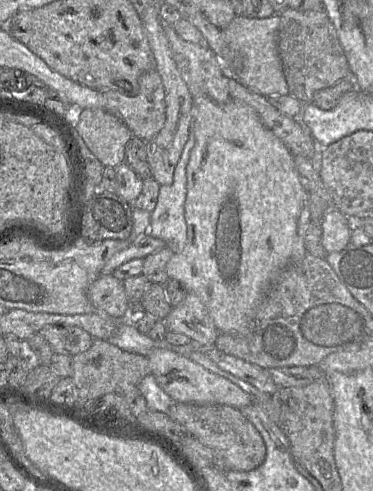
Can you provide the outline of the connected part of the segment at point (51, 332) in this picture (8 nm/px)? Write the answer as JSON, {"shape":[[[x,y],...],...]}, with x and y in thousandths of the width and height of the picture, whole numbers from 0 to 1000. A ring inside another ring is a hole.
{"shape":[[[126,662],[107,680],[147,721],[198,725],[233,715],[252,688],[228,672],[193,662]]]}

